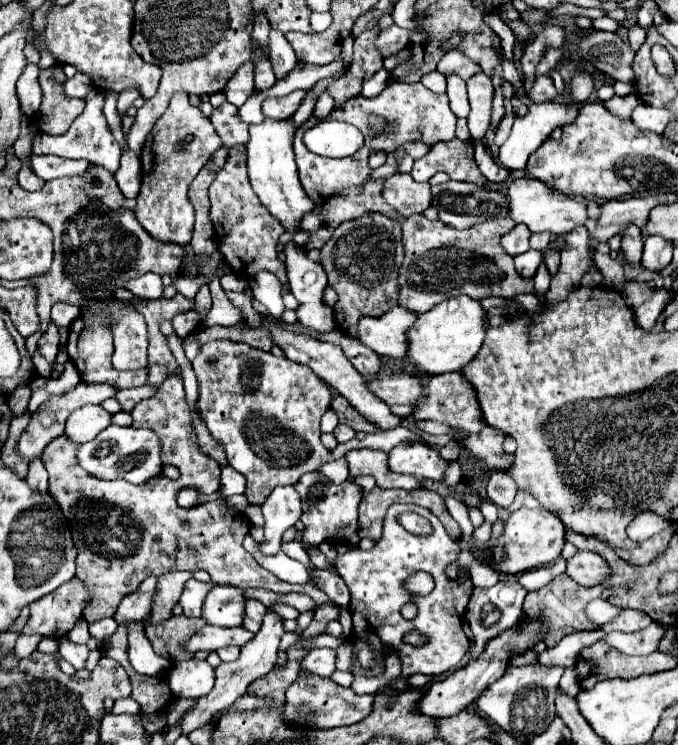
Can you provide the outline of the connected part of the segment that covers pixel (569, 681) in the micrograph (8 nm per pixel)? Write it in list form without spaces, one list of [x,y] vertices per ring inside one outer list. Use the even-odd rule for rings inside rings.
[[[571,665],[569,669],[565,669],[561,681],[559,681],[559,687],[569,693],[569,695],[577,695],[579,693],[579,679],[577,679],[577,665]]]

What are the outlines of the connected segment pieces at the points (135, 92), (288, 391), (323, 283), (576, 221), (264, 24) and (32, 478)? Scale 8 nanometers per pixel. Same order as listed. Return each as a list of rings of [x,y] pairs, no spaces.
[[[131,87],[131,89],[125,89],[123,93],[119,93],[119,103],[117,103],[117,109],[119,109],[119,113],[121,115],[125,115],[125,109],[127,107],[131,107],[133,105],[133,101],[137,99],[141,95],[141,91],[139,91],[139,87]]]
[[[223,339],[223,341],[209,341],[201,345],[201,351],[193,361],[193,371],[199,379],[199,403],[197,403],[199,415],[207,425],[209,433],[213,435],[213,439],[217,439],[225,447],[229,465],[241,475],[245,475],[247,479],[245,497],[251,505],[263,505],[265,497],[277,485],[293,485],[295,481],[299,481],[301,475],[319,469],[319,465],[325,461],[343,457],[347,451],[369,447],[369,449],[389,453],[401,441],[415,441],[415,443],[427,445],[427,441],[421,435],[399,425],[395,431],[371,433],[363,441],[353,439],[351,443],[337,445],[335,451],[325,449],[321,443],[319,421],[331,403],[329,387],[323,385],[323,381],[319,381],[319,377],[307,365],[299,365],[295,361],[289,361],[287,357],[275,357],[267,351],[251,349],[247,343],[235,343],[235,341]]]
[[[293,241],[283,245],[283,253],[285,253],[285,267],[287,267],[287,277],[289,277],[289,287],[291,293],[295,295],[295,299],[299,299],[299,307],[297,307],[297,321],[317,333],[327,333],[337,329],[335,319],[333,319],[333,309],[327,307],[327,303],[323,301],[323,293],[327,287],[327,275],[323,271],[323,267],[315,261],[311,261],[307,257],[307,249],[301,245],[295,245]]]
[[[519,177],[511,181],[507,189],[507,211],[515,223],[527,225],[533,233],[549,231],[553,235],[563,235],[569,233],[575,225],[583,225],[587,221],[587,201],[563,197],[561,193],[547,189],[547,185],[535,181],[533,177]]]
[[[257,13],[257,19],[255,19],[255,29],[251,33],[251,37],[255,41],[259,41],[259,45],[263,45],[263,51],[267,55],[267,33],[269,33],[269,21],[265,17],[265,13]]]
[[[39,459],[39,461],[31,461],[31,465],[29,465],[29,475],[27,475],[27,485],[29,485],[33,491],[47,493],[47,471],[43,469],[41,459]]]

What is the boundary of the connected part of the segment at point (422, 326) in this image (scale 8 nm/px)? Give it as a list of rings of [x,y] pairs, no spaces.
[[[451,297],[435,309],[421,313],[411,329],[407,329],[407,363],[421,371],[423,375],[441,375],[449,371],[461,371],[481,349],[485,331],[483,331],[483,315],[479,301],[471,297]]]

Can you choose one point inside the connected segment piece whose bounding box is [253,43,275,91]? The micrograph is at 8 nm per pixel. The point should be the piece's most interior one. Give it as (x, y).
(264, 78)

